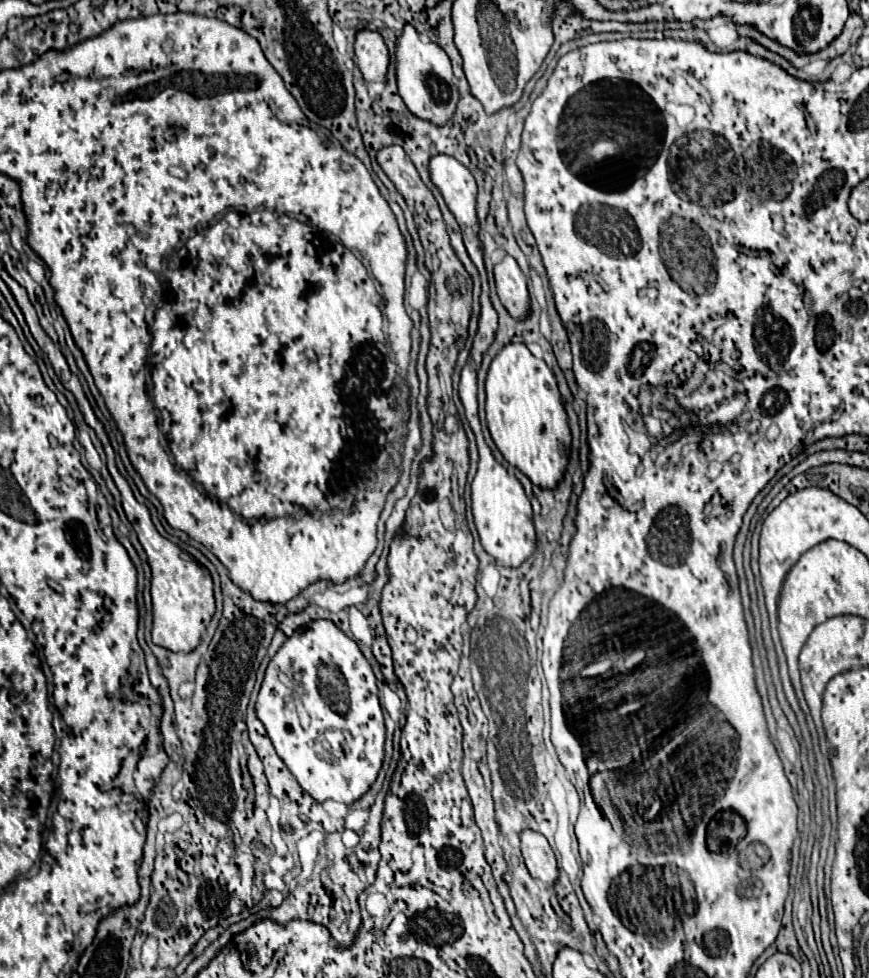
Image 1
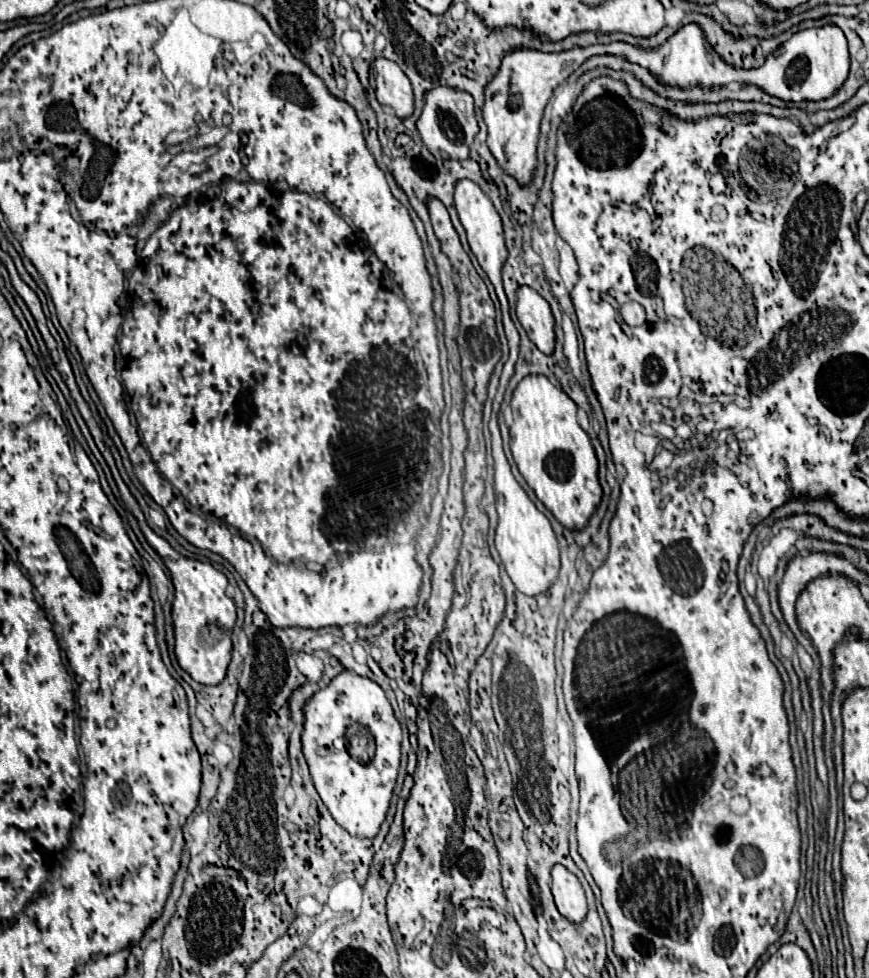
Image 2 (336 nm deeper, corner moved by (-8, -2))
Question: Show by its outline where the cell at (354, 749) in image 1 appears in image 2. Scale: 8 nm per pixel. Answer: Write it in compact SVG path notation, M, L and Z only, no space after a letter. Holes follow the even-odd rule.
M343 670L327 688L319 690L303 710L303 754L323 804L335 822L351 836L375 838L391 802L401 758L401 726L385 692L373 680ZM349 724L365 724L373 734L377 750L371 764L361 764L349 756L345 746L345 730Z

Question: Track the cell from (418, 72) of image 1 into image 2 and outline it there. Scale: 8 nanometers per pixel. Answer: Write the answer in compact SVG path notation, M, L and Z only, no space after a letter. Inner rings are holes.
M453 88L429 90L425 94L425 106L421 118L417 120L417 130L421 134L421 140L435 158L465 160L469 156L475 134L479 132L473 110L473 96L467 92L457 92Z

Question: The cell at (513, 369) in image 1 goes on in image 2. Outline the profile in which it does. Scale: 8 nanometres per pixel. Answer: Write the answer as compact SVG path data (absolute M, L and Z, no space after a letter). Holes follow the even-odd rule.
M527 376L519 382L511 400L513 410L513 426L511 426L511 452L515 464L525 478L525 482L533 488L535 496L543 502L543 506L565 526L571 530L579 530L587 526L591 512L599 506L603 498L603 490L597 478L597 456L593 444L585 430L577 422L577 404L555 384L551 384L545 376Z

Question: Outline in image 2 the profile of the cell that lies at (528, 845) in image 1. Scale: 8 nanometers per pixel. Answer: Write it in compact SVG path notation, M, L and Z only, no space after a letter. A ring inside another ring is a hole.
M557 864L551 870L553 884L551 892L555 896L557 910L571 922L581 922L587 916L587 900L581 882L565 866Z

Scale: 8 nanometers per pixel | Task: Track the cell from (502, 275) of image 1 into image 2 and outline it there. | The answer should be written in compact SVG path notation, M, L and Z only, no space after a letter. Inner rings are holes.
M529 286L519 288L517 318L525 328L529 340L543 352L553 354L555 350L555 318L549 304Z

